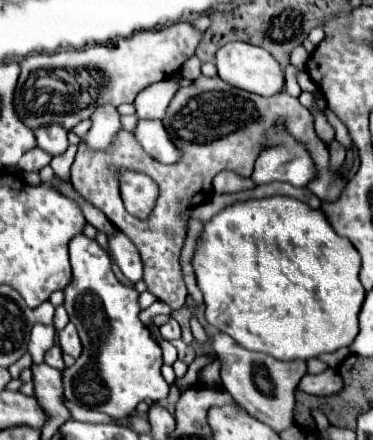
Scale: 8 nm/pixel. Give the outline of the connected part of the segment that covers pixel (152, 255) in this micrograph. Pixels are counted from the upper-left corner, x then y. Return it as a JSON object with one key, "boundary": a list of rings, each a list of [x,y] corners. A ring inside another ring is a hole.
{"boundary":[[[220,76],[196,78],[188,88],[180,88],[170,102],[166,116],[162,120],[166,132],[174,140],[176,148],[182,152],[182,160],[178,164],[162,164],[152,158],[146,158],[144,150],[138,146],[134,136],[128,130],[118,130],[110,148],[92,150],[84,142],[78,146],[76,160],[72,164],[72,186],[98,210],[106,214],[106,218],[122,230],[138,248],[144,264],[144,282],[148,292],[152,292],[160,302],[168,304],[172,310],[180,310],[188,296],[178,256],[186,236],[186,220],[180,220],[180,212],[190,206],[198,206],[202,200],[212,196],[212,180],[216,174],[224,170],[232,170],[240,176],[252,176],[254,160],[264,148],[264,132],[278,120],[286,120],[288,130],[306,144],[318,166],[318,178],[308,184],[308,188],[324,202],[338,200],[344,182],[342,178],[334,178],[328,170],[328,146],[318,138],[314,130],[312,114],[298,102],[298,98],[280,92],[270,98],[262,98],[258,94],[238,90],[226,84]],[[118,172],[142,172],[150,176],[158,184],[158,200],[152,214],[146,220],[138,220],[130,212],[126,212],[118,188]]]}

